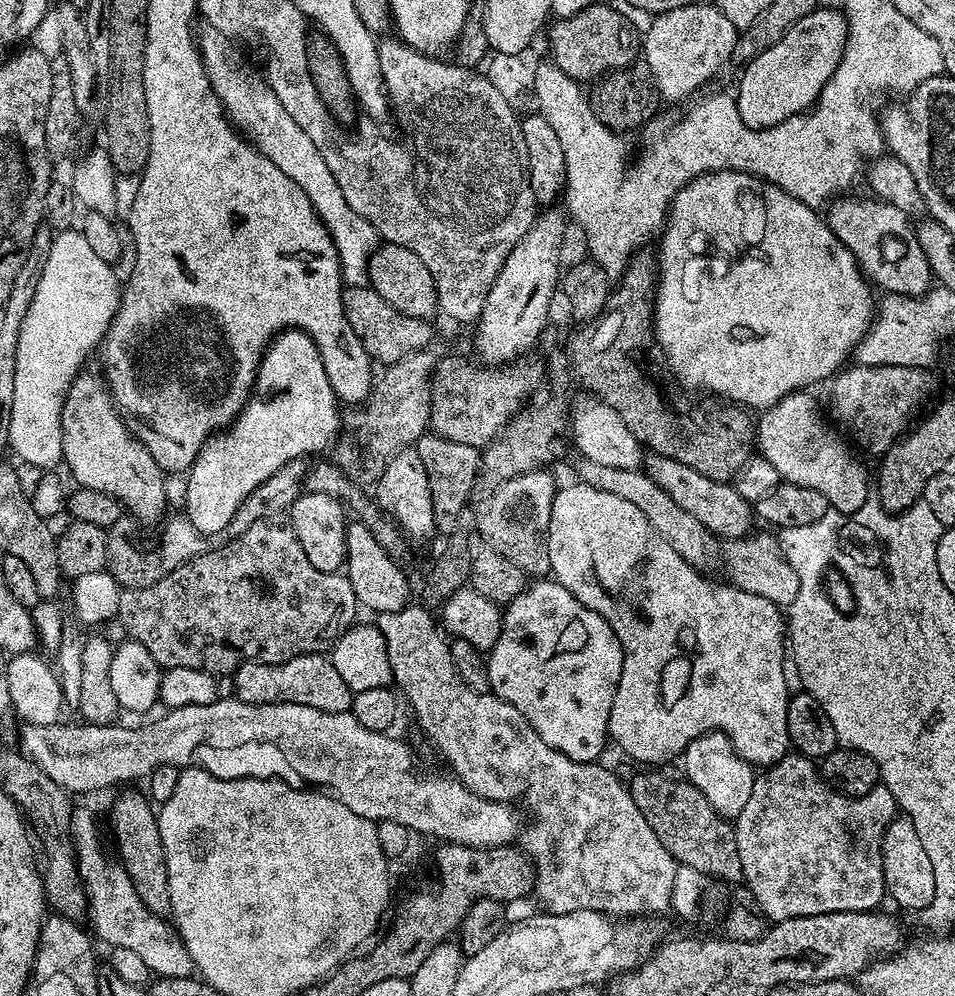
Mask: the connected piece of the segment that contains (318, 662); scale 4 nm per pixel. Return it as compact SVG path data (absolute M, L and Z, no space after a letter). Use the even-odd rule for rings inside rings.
M327 655L290 658L281 664L259 664L245 660L234 673L235 699L247 704L305 704L327 712L347 712L351 709L354 690L342 682Z

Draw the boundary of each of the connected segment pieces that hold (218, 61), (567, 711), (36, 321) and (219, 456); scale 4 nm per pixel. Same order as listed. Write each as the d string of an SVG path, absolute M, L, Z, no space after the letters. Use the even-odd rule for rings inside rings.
M201 23L198 28L198 43L200 57L204 59L204 69L212 83L216 97L224 105L225 113L233 125L246 133L247 139L255 144L256 149L290 182L298 182L310 198L312 208L320 215L320 221L328 227L336 253L340 259L340 275L343 283L348 286L364 286L368 284L368 260L381 243L380 235L374 230L366 218L354 214L350 210L350 202L342 198L342 190L338 182L334 182L334 174L330 174L330 166L326 166L326 158L314 146L310 137L302 131L302 126L286 114L282 102L278 102L278 94L274 94L267 79L258 74L244 60L239 60L236 54L237 45L228 37L223 36L214 26Z
M570 590L562 594L560 606L562 608L556 608L560 614L548 610L546 616L546 610L542 608L542 620L520 624L524 638L514 640L513 625L508 622L508 632L501 632L498 642L494 642L492 651L486 656L488 686L493 696L510 702L510 706L538 730L538 738L542 738L546 746L566 754L566 758L574 762L591 764L601 759L604 745L610 740L610 706L622 674L624 655L614 630L610 630L608 623L594 614L594 610L582 606ZM560 636L566 638L558 638ZM566 658L574 668L572 672L562 672L562 676L550 678L540 676L540 664L544 664L544 668L550 668L552 664L566 668Z
M76 230L57 231L52 238L52 244L49 246L47 256L44 259L44 265L39 273L39 280L37 282L37 289L34 290L33 301L30 302L30 308L26 312L25 320L21 324L21 333L18 334L18 350L15 359L15 373L14 373L14 402L10 409L10 432L8 448L13 452L15 459L22 464L29 464L30 466L38 466L42 470L52 470L59 465L64 458L64 451L62 450L62 418L63 404L67 397L68 388L72 381L79 376L84 367L84 359L88 354L92 353L99 347L100 341L104 339L104 335L108 333L108 328L112 324L112 319L116 316L116 311L120 305L120 294L122 291L121 277L116 277L116 268L111 264L102 262L102 258L98 258L96 251L86 243L83 231Z
M285 330L272 337L272 343L265 348L256 370L254 392L255 395L227 430L217 431L208 437L186 473L188 485L184 488L183 511L201 534L209 538L224 533L242 502L255 488L262 486L274 470L282 470L282 466L291 460L311 457L311 452L320 452L324 447L327 449L342 428L341 405L336 399L336 391L330 386L330 378L326 378L324 360L320 357L318 346L303 330Z

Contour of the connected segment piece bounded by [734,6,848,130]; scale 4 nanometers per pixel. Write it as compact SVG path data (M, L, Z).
M821 6L805 18L800 18L774 46L745 63L746 68L734 94L740 121L750 129L768 129L813 107L826 82L833 76L834 70L840 67L841 56L847 51L847 42L848 19L841 9L838 11Z

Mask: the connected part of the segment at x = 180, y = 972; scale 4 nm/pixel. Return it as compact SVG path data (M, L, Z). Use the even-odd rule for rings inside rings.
M77 807L73 811L70 835L76 853L76 869L88 895L87 919L92 920L91 931L97 937L100 935L112 948L140 955L157 977L186 978L193 975L196 964L190 958L190 950L186 950L184 940L165 917L151 912L142 898L138 898L138 890L134 890L134 882L119 859L108 857L100 828L96 825L96 816L90 809Z

